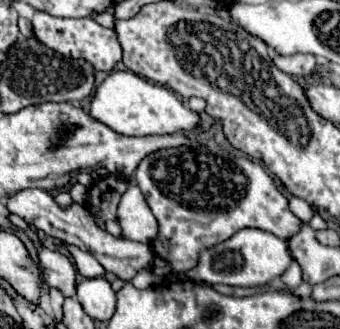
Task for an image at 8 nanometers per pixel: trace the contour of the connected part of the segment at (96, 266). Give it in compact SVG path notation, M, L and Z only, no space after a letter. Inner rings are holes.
M64 245L68 249L68 253L74 257L74 263L76 263L76 269L82 277L100 277L104 275L104 267L92 257L88 255L86 251L80 251L78 247L72 247L72 245Z

